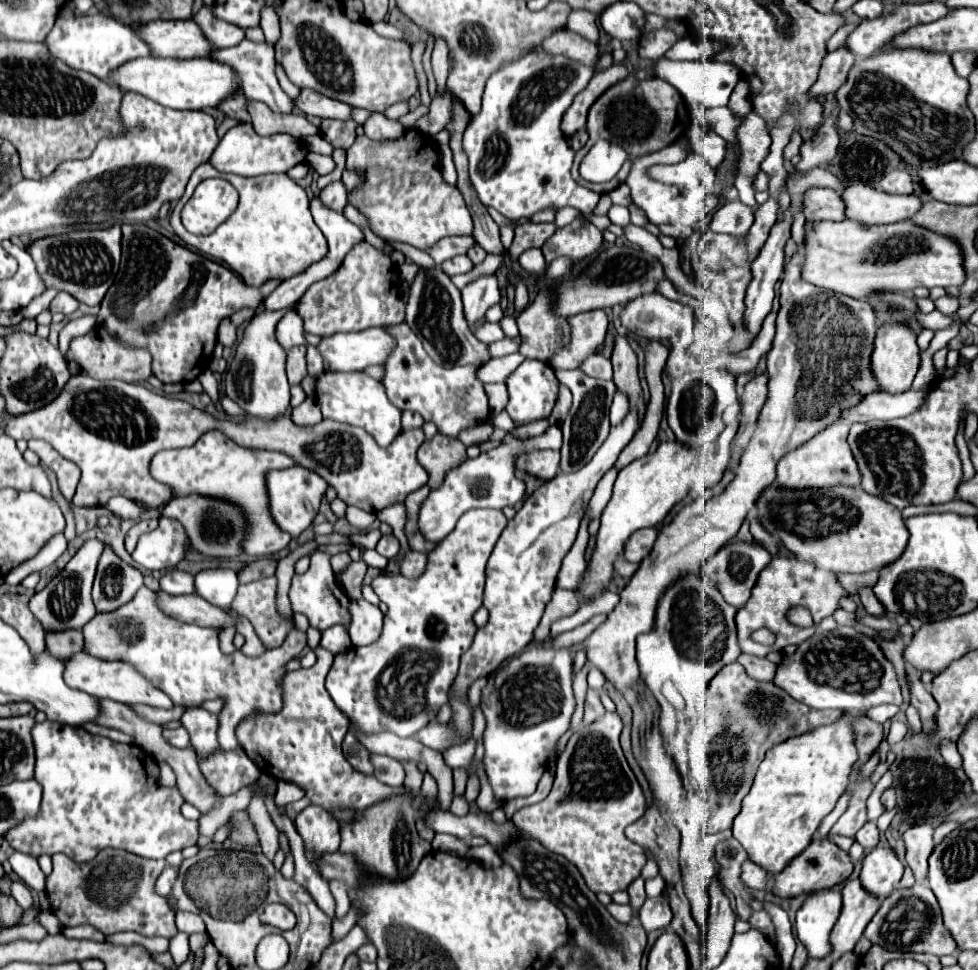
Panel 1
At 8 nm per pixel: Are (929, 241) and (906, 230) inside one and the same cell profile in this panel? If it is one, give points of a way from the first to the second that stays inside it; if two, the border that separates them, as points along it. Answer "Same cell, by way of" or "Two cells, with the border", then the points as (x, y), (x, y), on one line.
Same cell, by way of (919, 236)

